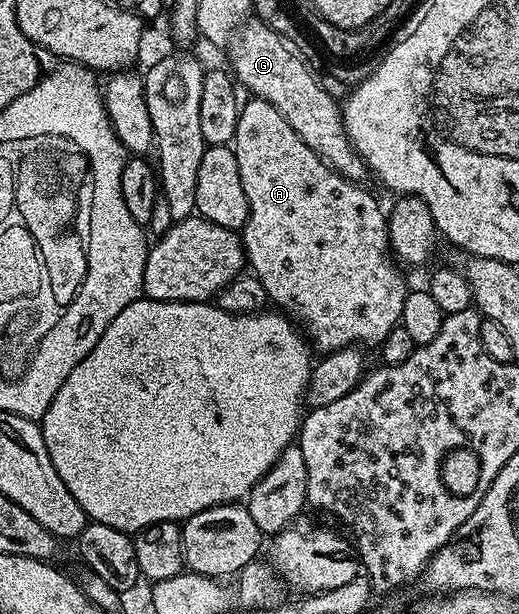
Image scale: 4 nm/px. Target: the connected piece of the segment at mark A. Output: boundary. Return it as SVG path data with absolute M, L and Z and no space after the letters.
M250 98L247 101L247 104L245 101L241 105L238 114L238 125L232 147L236 154L236 166L240 166L240 182L244 185L244 194L248 194L248 218L246 219L246 227L241 229L240 235L244 241L249 271L257 276L258 281L264 286L269 303L277 306L285 315L297 321L307 341L317 351L319 348L319 353L329 354L339 352L341 348L367 346L366 344L381 345L382 339L392 329L399 327L404 310L404 298L408 291L406 280L402 277L401 270L403 271L403 269L396 263L395 257L390 251L390 225L387 213L384 208L382 212L377 198L372 193L365 192L361 188L363 186L361 183L345 180L325 160L319 158L298 137L296 130L292 130L292 126L288 126L288 122L284 122L284 118L280 114L280 110L276 110L276 106L257 98Z

